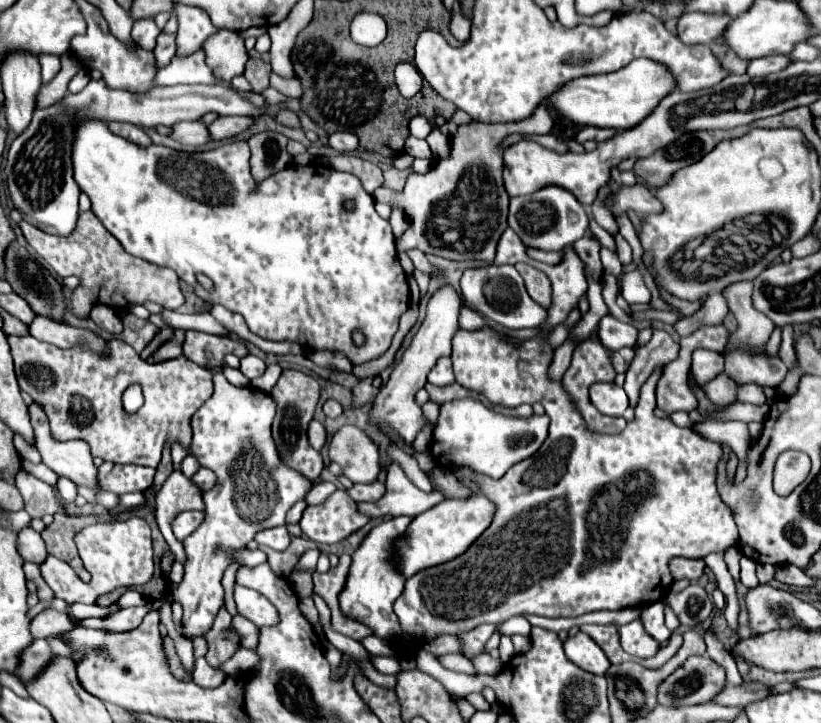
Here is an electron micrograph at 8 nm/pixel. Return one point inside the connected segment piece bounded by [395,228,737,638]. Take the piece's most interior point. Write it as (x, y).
(624, 504)

